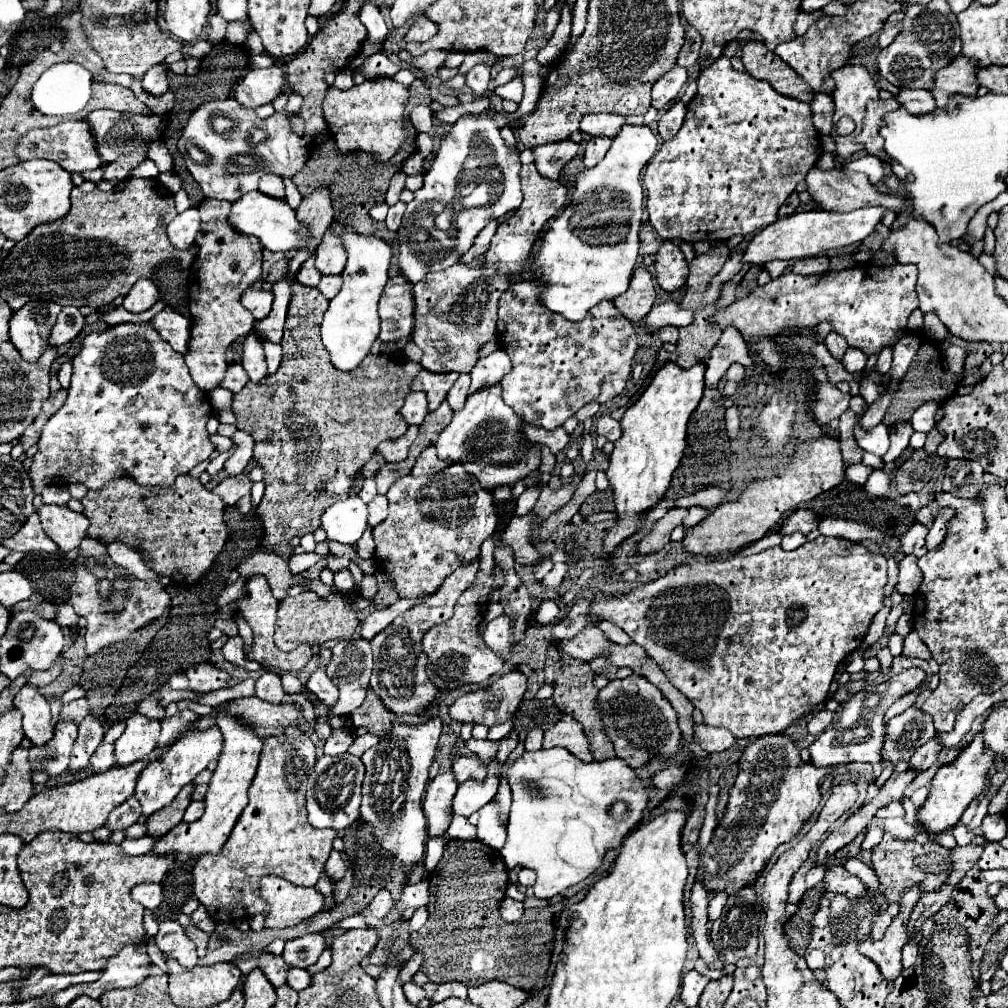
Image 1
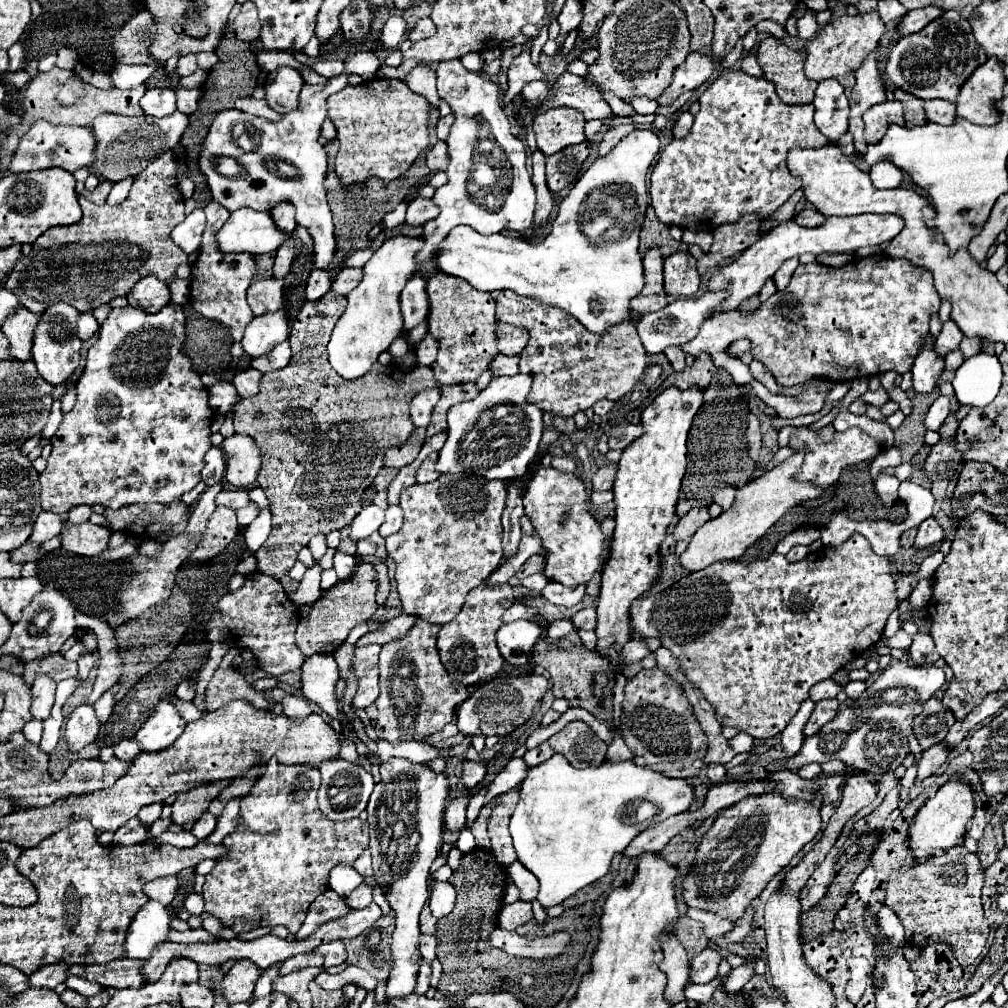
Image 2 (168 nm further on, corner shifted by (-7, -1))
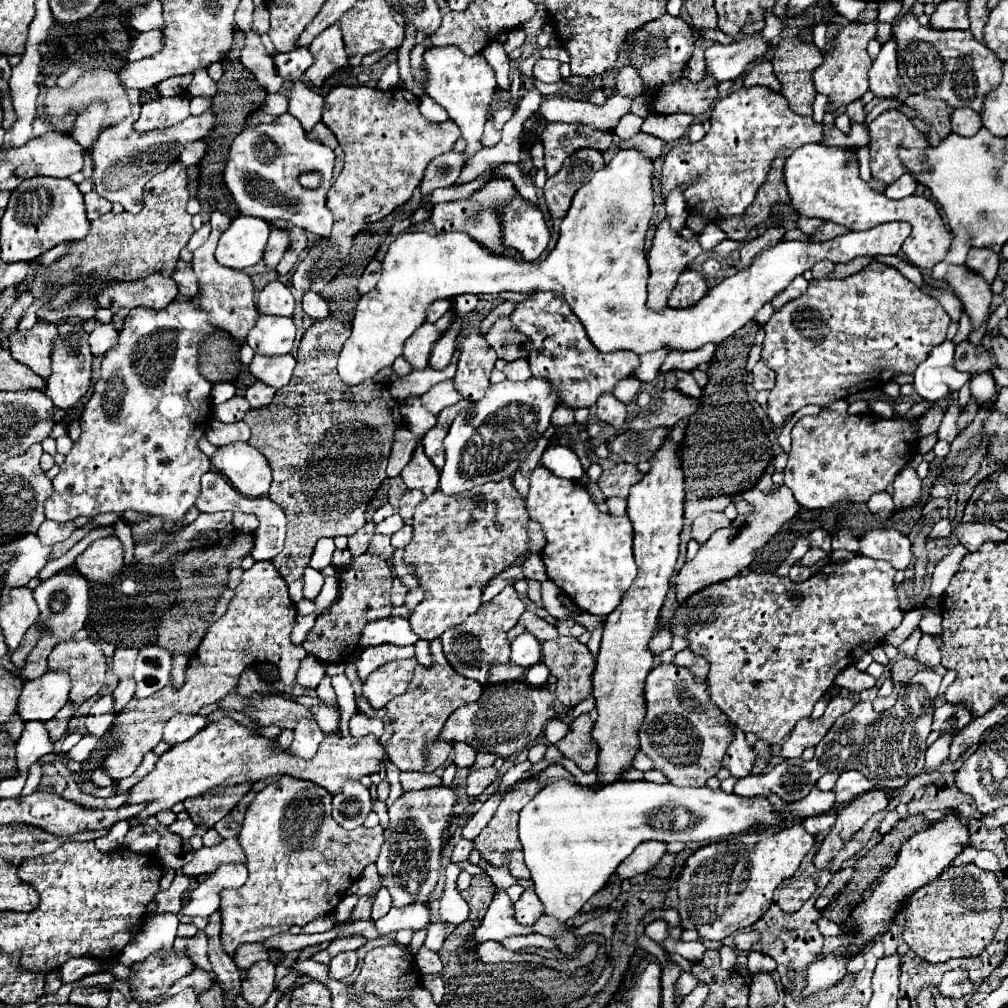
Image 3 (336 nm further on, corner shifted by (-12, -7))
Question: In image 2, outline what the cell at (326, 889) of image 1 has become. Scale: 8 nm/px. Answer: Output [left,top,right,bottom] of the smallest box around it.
[297,890,349,938]

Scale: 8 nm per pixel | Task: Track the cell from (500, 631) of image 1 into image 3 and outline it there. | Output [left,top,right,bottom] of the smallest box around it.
[510,632,542,668]

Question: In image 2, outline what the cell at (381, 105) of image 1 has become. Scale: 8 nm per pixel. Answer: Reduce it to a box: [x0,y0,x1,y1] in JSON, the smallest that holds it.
[327,78,431,186]

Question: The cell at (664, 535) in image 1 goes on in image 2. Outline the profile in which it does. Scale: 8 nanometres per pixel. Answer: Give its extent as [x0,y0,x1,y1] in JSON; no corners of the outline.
[673,508,711,540]

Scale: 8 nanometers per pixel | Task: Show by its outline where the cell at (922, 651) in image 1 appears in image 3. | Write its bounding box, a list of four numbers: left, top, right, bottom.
[916,634,940,668]

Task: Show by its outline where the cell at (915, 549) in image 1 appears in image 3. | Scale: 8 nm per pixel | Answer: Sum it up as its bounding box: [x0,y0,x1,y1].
[928,518,952,538]

